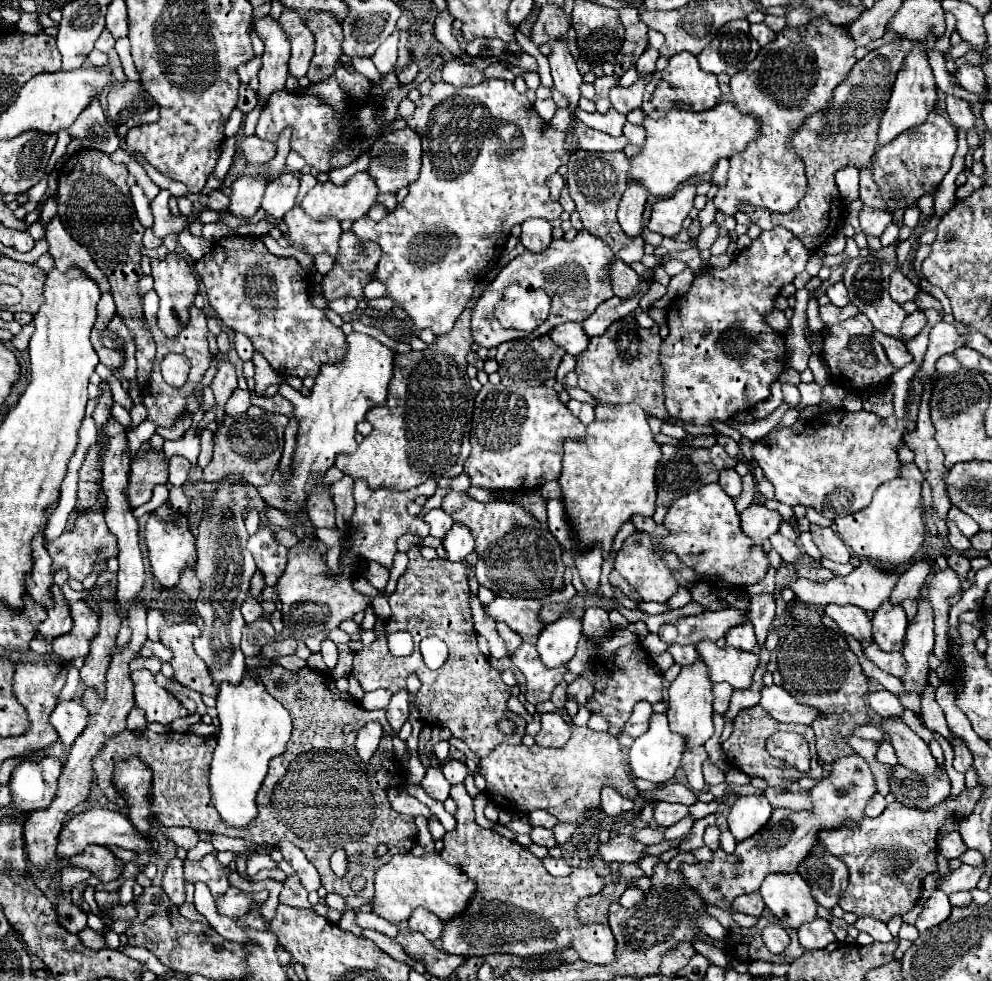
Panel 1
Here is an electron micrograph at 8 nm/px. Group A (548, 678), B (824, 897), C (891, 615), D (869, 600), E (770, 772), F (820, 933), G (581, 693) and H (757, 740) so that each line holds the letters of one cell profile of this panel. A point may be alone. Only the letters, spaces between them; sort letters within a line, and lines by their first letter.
A
B
C
D
E H
F
G

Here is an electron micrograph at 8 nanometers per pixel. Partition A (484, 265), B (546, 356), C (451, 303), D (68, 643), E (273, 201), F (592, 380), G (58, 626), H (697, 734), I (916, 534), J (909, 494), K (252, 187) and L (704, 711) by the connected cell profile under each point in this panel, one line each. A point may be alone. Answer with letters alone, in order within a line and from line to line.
A C
B
D
E
F
G
H L
I J
K

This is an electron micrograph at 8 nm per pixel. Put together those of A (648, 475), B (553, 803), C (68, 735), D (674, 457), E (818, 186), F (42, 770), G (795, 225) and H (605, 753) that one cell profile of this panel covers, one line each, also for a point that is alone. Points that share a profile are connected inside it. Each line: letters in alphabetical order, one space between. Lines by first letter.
A
B H
C
D
E G
F

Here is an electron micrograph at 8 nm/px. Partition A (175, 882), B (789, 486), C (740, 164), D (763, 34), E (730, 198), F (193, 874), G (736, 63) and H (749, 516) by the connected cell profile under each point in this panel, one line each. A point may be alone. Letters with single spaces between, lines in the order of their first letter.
A
B
C E
D
F
G
H

